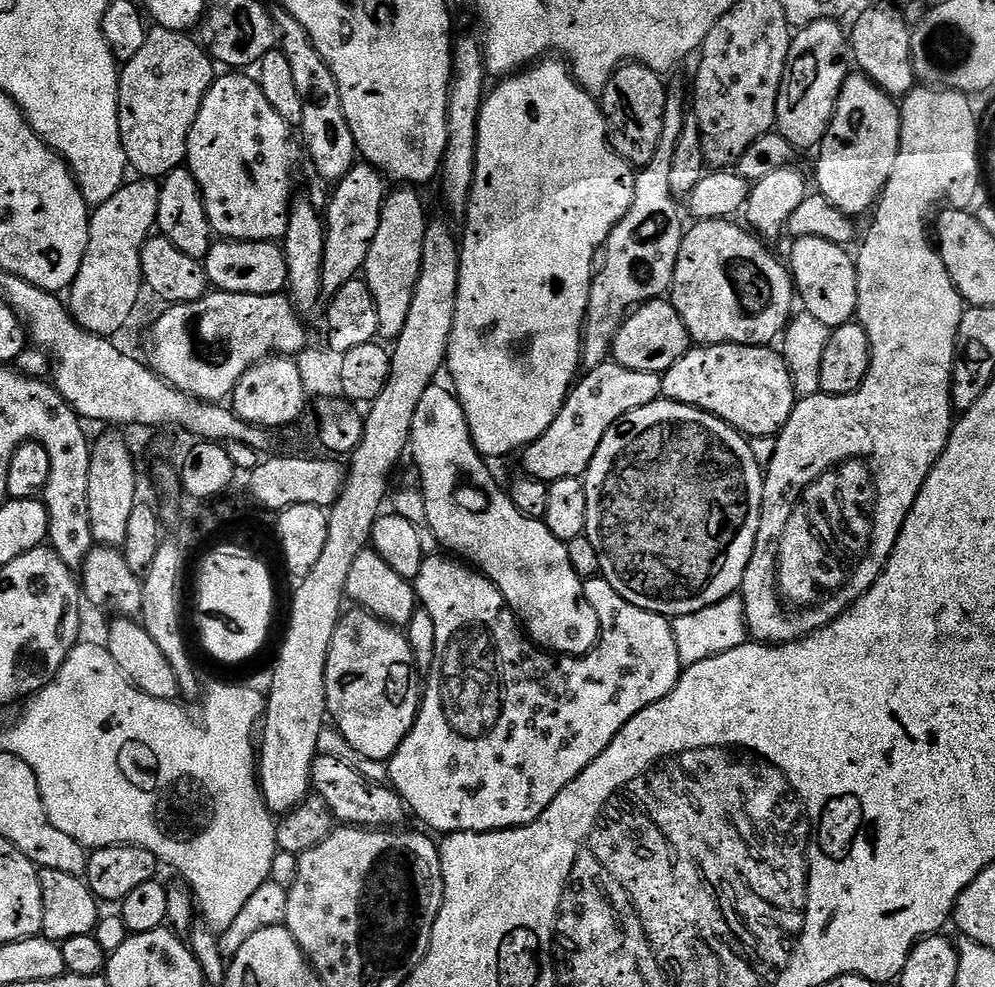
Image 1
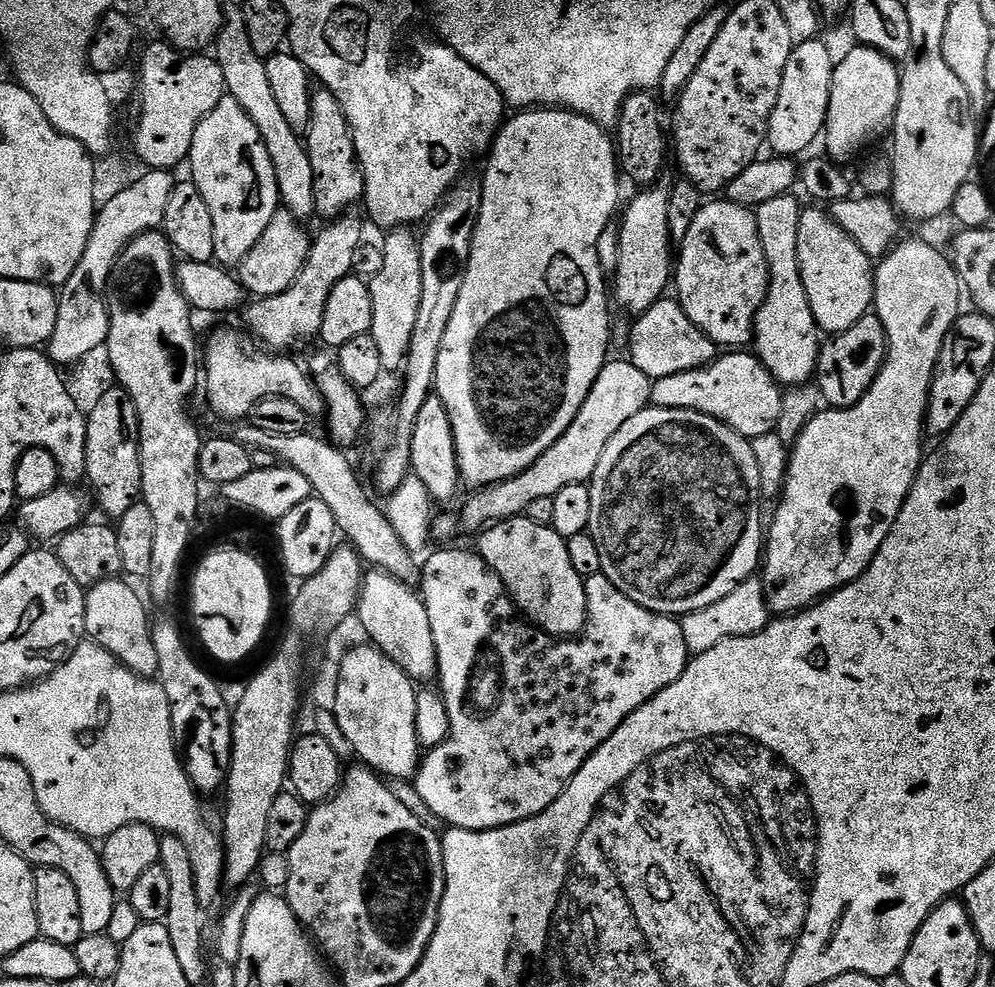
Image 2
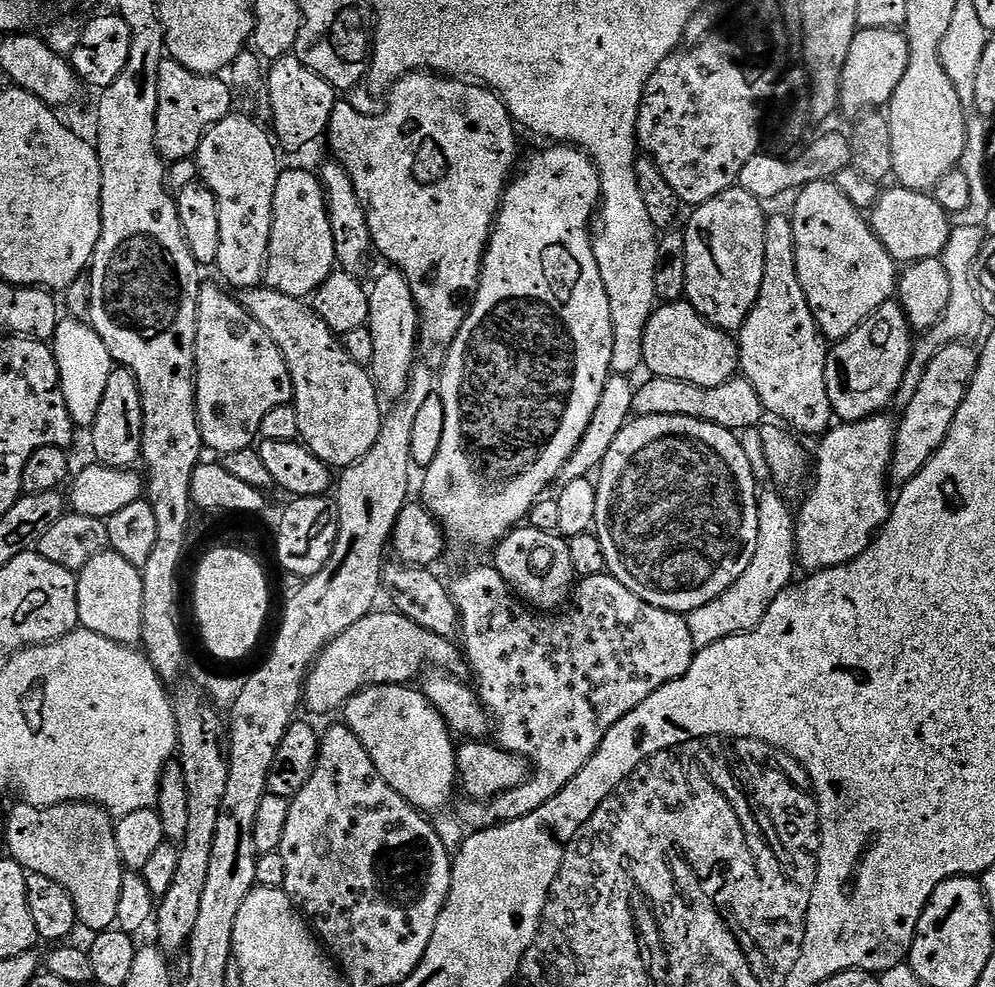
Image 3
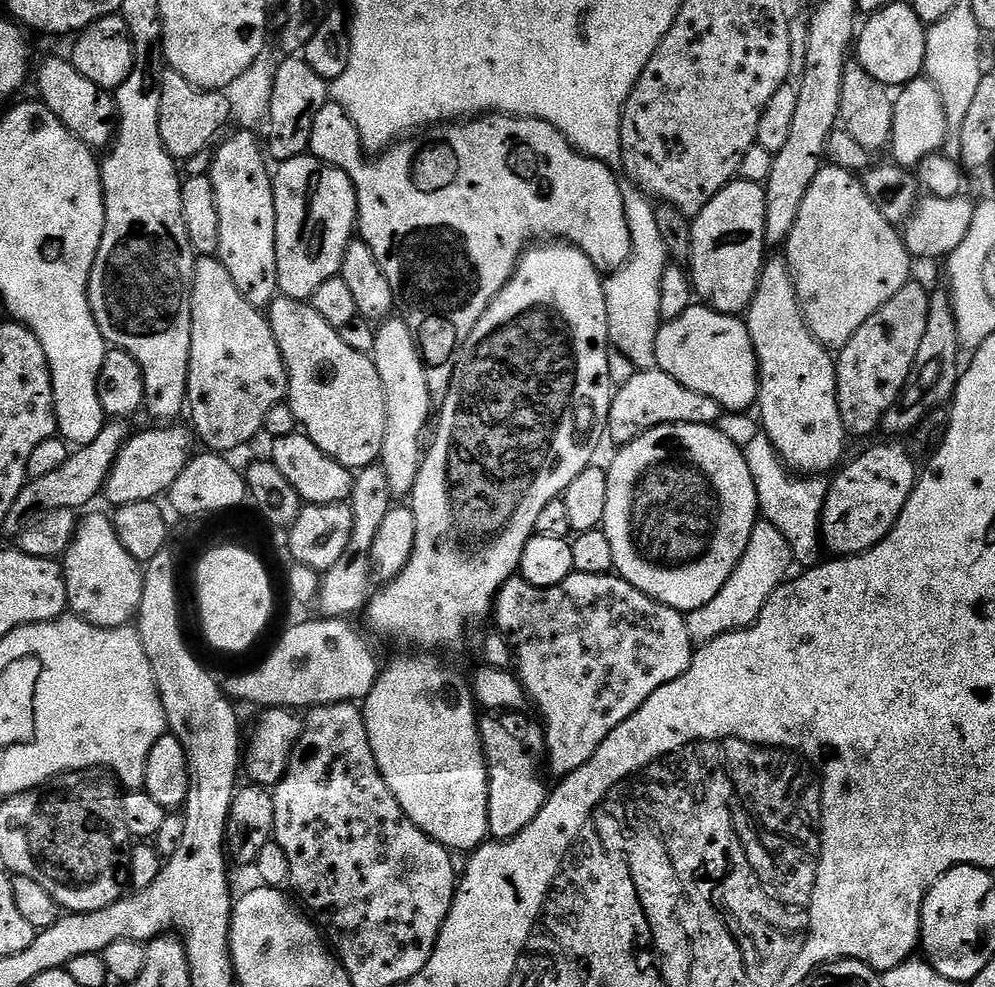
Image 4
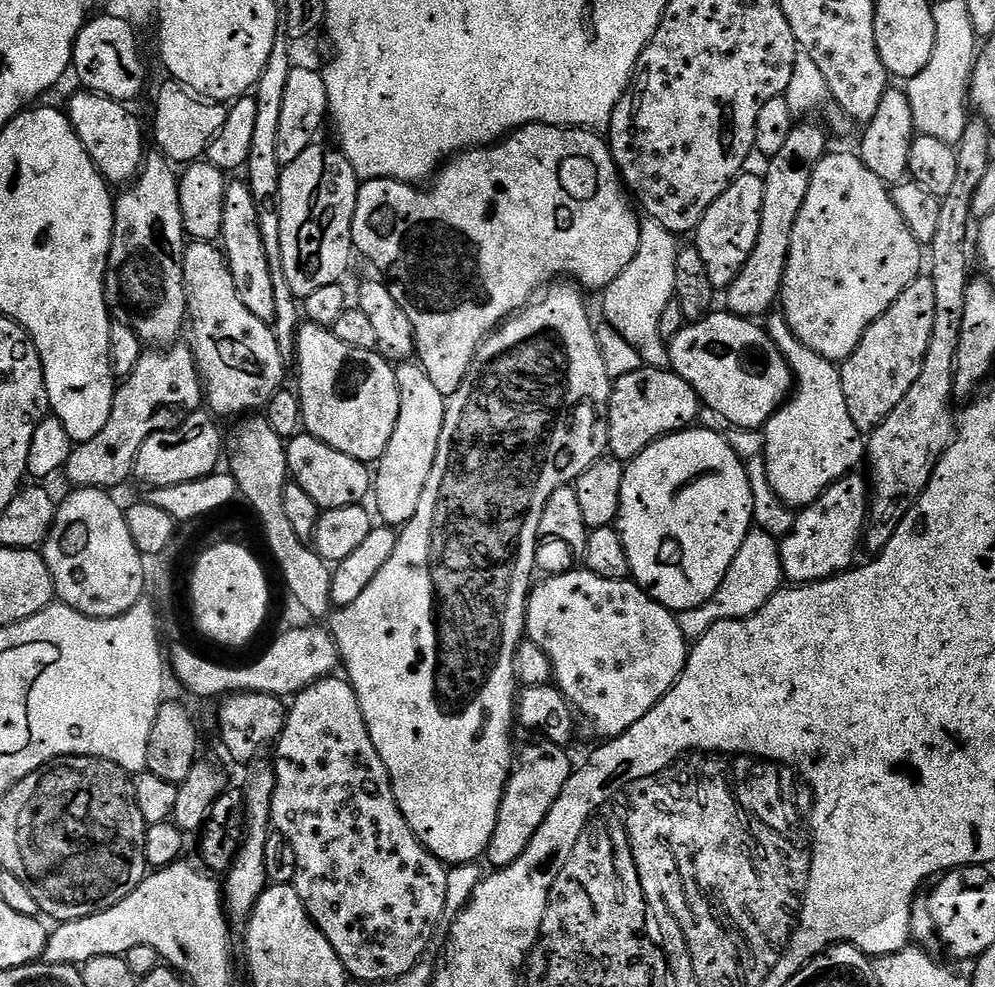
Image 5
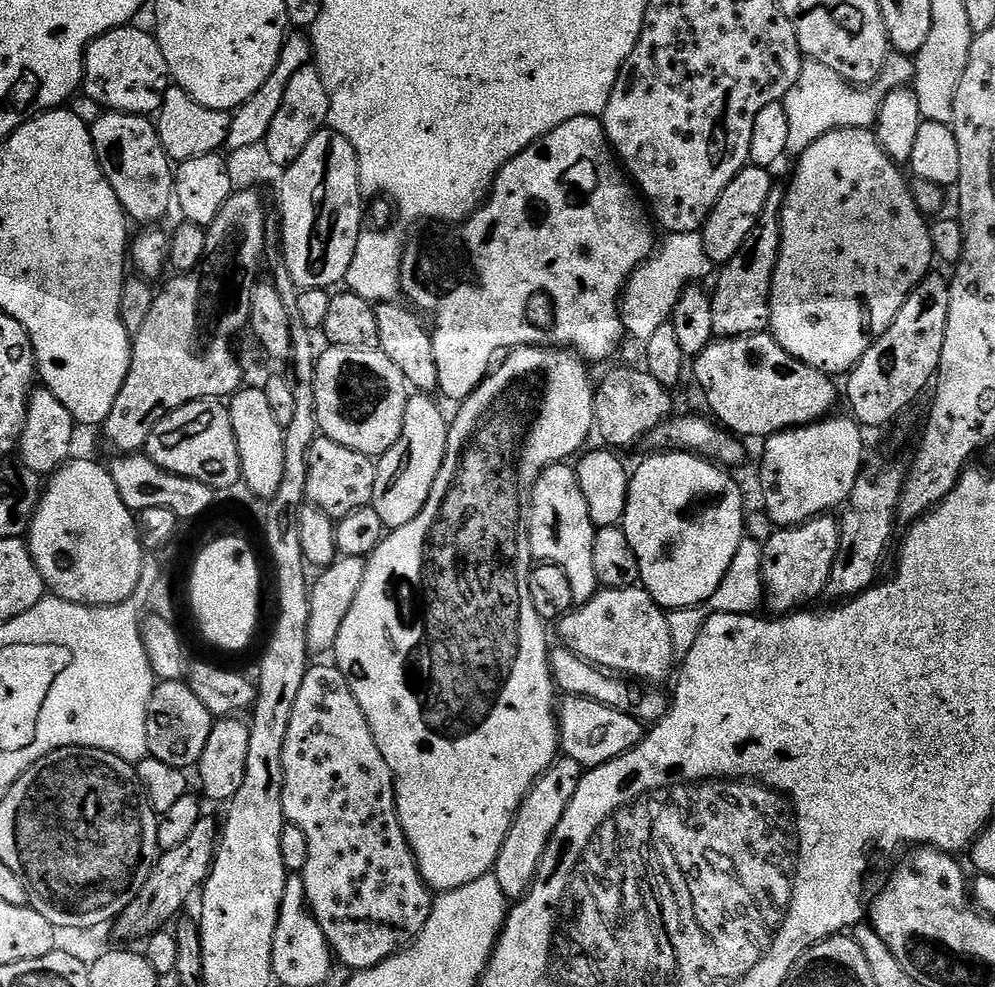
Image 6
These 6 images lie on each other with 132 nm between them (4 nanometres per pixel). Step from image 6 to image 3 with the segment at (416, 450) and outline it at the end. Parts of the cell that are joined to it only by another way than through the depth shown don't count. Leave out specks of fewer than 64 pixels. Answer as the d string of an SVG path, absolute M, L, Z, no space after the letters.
M398 270L387 271L370 284L370 314L366 326L374 338L374 358L370 371L372 380L376 383L376 391L384 398L398 398L404 393L418 358L420 313L404 275Z

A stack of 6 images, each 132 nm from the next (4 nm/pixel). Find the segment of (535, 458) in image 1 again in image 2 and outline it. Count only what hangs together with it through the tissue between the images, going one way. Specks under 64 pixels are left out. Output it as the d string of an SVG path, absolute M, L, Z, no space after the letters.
M609 359L603 370L598 374L586 402L582 402L582 410L570 422L566 434L538 458L526 470L516 476L506 478L497 484L487 484L484 488L473 491L468 505L464 508L460 520L456 516L437 515L430 525L430 536L433 541L452 542L459 530L460 524L473 534L494 525L501 524L503 520L514 520L523 517L528 508L538 498L552 498L566 486L575 484L588 484L592 479L594 470L598 466L598 458L602 458L602 450L606 450L606 442L634 418L642 409L649 407L652 402L652 381L638 366L632 364L631 359Z

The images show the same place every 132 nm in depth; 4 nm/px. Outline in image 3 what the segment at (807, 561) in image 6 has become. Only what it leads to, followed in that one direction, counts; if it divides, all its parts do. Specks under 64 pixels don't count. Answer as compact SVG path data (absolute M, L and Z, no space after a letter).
M968 342L942 344L940 351L930 359L911 405L896 424L890 469L893 485L909 484L924 469L926 462L930 462L938 446L946 442L946 434L950 434L950 422L954 422L954 414L958 414L958 406L962 406L979 361L979 351Z

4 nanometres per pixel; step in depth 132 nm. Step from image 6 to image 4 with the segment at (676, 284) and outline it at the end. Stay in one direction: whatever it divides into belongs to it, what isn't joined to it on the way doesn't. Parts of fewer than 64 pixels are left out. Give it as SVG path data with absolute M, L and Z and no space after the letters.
M624 188L626 226L630 226L632 253L628 261L604 280L606 310L608 311L608 339L629 360L633 369L650 372L656 368L656 339L662 323L658 301L662 291L662 274L670 263L666 242L658 231L656 204L639 188Z

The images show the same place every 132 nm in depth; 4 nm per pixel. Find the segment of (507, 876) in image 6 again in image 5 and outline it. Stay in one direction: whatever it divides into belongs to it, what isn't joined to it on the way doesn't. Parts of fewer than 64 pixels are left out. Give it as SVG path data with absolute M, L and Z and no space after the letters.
M536 738L533 744L524 744L521 748L519 745L512 773L502 794L498 822L488 843L486 860L492 863L493 869L509 868L526 850L526 846L530 846L530 838L538 834L538 826L546 822L546 814L550 814L554 802L558 802L558 794L562 794L574 771L568 751L565 745L543 738Z

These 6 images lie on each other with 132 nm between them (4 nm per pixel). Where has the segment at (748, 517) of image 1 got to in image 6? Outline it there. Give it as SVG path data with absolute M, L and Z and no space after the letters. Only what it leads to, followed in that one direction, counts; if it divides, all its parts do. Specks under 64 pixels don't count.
M660 450L656 456L648 456L631 473L628 482L628 501L622 527L626 538L630 538L630 546L634 546L634 554L638 558L638 570L640 571L640 584L654 598L654 602L665 610L678 608L696 608L700 604L707 604L708 599L718 590L722 578L726 578L726 570L734 562L734 554L738 554L738 546L746 539L746 507L744 508L744 492L740 484L731 476L727 467L713 461L705 460L703 456L697 456L694 452L677 452L675 450Z

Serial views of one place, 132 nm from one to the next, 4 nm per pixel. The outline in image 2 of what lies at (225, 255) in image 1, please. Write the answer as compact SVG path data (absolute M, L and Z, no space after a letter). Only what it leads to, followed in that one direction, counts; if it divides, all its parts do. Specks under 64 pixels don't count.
M287 210L276 211L274 218L270 218L270 226L266 226L262 233L262 238L258 238L254 250L250 250L250 254L246 254L246 258L238 266L238 279L245 293L259 298L282 294L282 290L290 287L294 278L298 278L312 245L304 228L305 225L296 219L294 213Z

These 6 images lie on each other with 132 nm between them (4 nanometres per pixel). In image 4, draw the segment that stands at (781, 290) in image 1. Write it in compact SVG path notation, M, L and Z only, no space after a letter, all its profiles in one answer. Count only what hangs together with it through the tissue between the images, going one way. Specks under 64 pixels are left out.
M731 180L692 220L690 275L697 297L727 316L747 313L766 263L764 185Z

